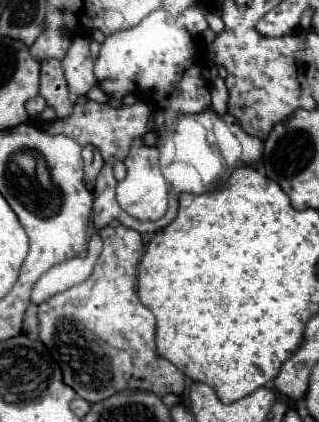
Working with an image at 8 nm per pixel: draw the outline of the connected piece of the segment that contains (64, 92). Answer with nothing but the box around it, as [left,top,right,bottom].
[39,60,73,118]

